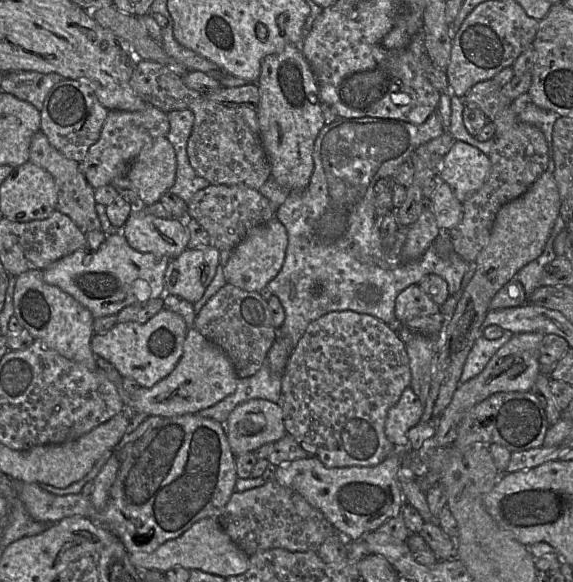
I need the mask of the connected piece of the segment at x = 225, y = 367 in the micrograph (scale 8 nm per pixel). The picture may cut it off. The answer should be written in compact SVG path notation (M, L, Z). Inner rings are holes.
M164 294L164 309L179 314L187 326L187 336L183 354L173 371L151 388L139 388L129 399L129 408L136 414L173 417L184 414L197 414L232 394L238 377L227 355L215 344L208 341L196 329L194 304L174 295Z

